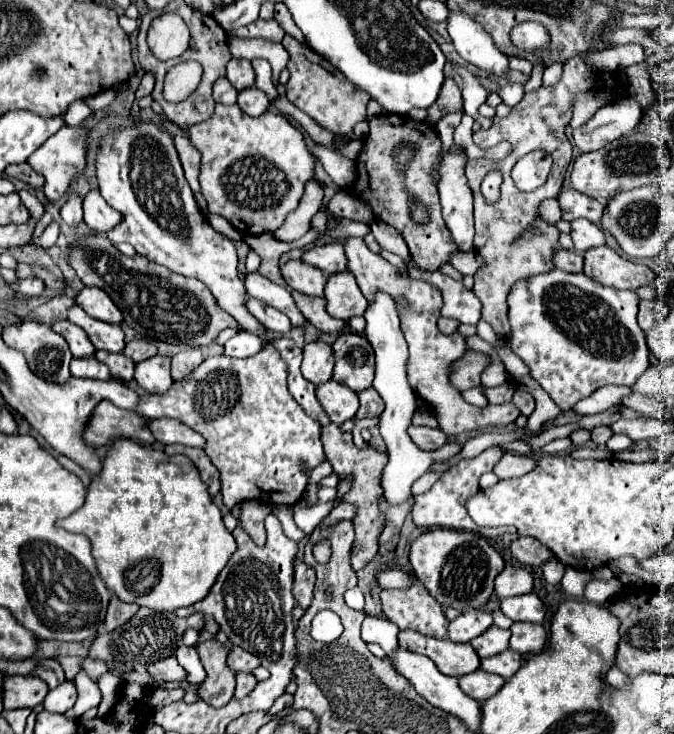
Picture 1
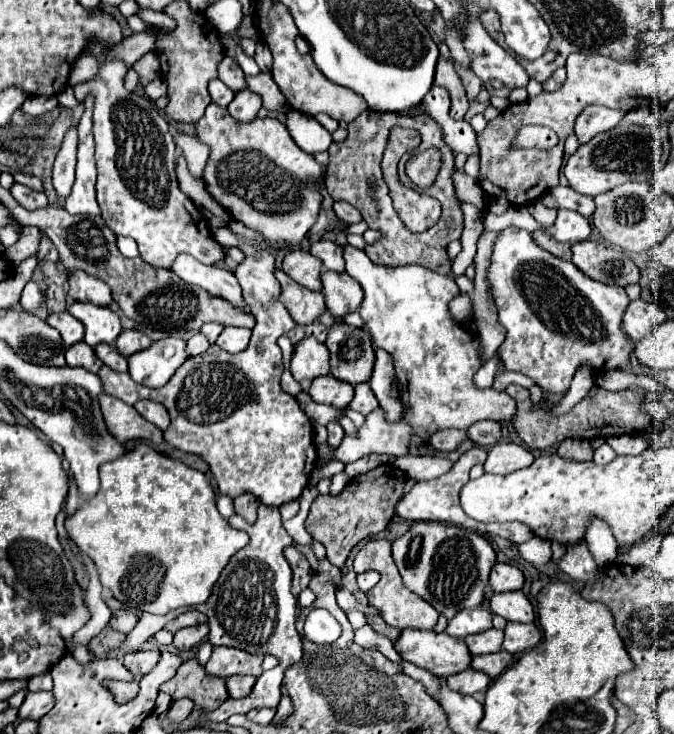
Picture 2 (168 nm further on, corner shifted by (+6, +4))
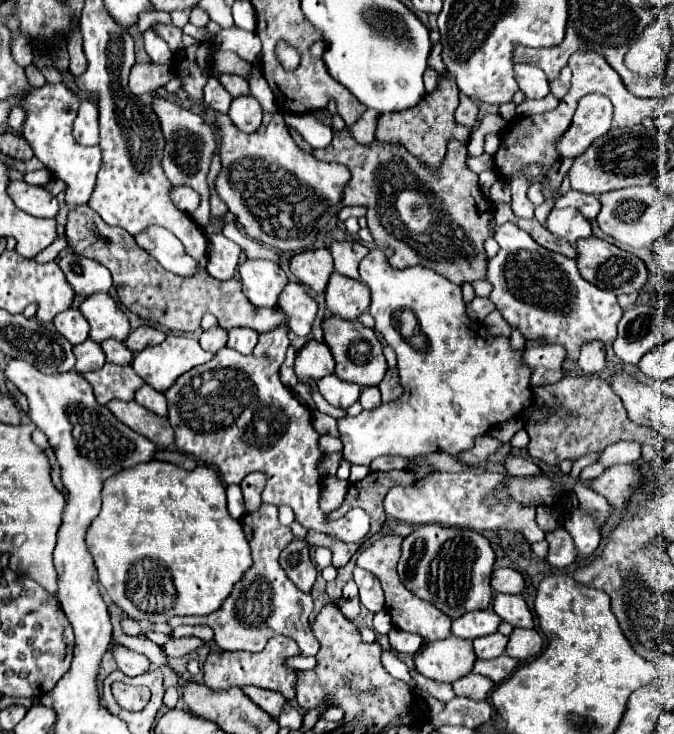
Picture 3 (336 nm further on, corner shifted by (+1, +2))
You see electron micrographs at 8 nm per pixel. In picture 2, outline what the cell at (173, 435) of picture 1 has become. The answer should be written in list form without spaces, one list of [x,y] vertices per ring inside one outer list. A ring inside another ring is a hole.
[[[145,399],[145,401],[137,401],[137,403],[135,403],[135,409],[137,409],[147,421],[151,421],[153,425],[157,425],[161,431],[165,431],[165,429],[169,427],[167,409],[165,409],[161,403]]]

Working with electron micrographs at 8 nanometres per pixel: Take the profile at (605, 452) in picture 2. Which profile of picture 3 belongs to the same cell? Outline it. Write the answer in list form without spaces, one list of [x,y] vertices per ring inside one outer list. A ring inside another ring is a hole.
[[[592,463],[592,465],[588,465],[588,467],[584,467],[582,469],[582,473],[580,473],[580,479],[584,479],[584,481],[590,481],[590,479],[594,479],[594,477],[598,477],[600,473],[604,473],[606,471],[606,467],[602,465],[602,463]]]

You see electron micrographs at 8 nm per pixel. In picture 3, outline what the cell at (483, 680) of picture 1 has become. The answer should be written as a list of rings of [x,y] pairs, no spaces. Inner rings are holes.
[[[468,673],[462,679],[452,683],[454,693],[460,697],[470,697],[474,701],[486,701],[490,691],[494,689],[494,681],[490,681],[484,675],[476,675],[476,673]]]

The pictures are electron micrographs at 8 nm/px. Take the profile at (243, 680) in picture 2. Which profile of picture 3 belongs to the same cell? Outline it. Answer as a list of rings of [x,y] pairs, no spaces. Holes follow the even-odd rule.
[[[246,685],[242,687],[242,691],[258,705],[262,707],[268,715],[272,717],[278,717],[282,705],[286,703],[286,699],[282,697],[282,693],[278,691],[270,691],[270,689],[260,689],[260,687],[254,687],[254,685]]]

